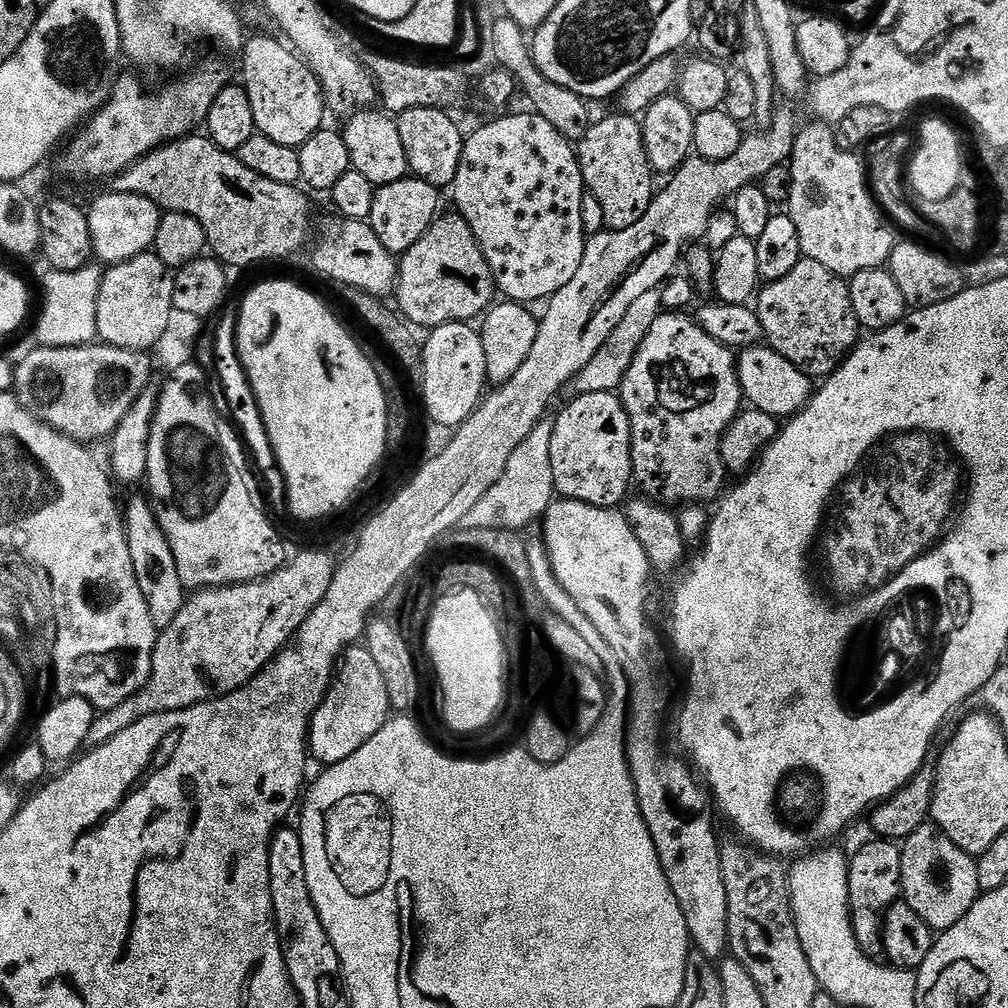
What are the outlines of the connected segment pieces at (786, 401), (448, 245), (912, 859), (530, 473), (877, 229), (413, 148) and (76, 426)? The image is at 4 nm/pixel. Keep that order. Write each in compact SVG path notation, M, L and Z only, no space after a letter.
M767 346L745 348L736 356L736 373L743 399L749 405L777 418L791 418L808 405L814 391L813 377L786 362L782 354Z
M437 215L436 221L429 226L426 234L422 234L422 238L418 238L418 242L414 242L414 246L410 246L410 250L403 253L398 260L396 292L401 300L399 311L404 319L417 329L431 330L443 324L475 321L475 316L480 318L487 313L498 296L492 271L486 262L484 252L480 249L480 243L474 238L474 230L470 230L463 216L444 215Z
M929 822L921 826L918 830L914 830L914 834L910 834L907 840L903 841L900 853L902 854L902 886L900 891L902 893L903 903L910 906L910 910L914 910L914 914L918 914L918 918L922 918L922 922L926 922L926 926L930 926L933 933L939 934L947 930L950 926L954 926L965 914L970 910L970 906L974 906L974 902L982 894L978 886L978 866L975 859L968 852L963 852L958 845L950 842L950 838L935 824Z
M552 418L539 420L534 430L530 430L530 434L522 438L518 450L510 454L510 462L506 462L506 470L502 470L498 482L494 482L494 486L486 490L478 506L474 506L470 514L466 514L463 527L478 530L497 528L514 532L524 530L531 520L539 521L543 517L557 495L554 470L550 466L550 438L554 438L555 425L555 419Z
M811 122L799 129L792 147L792 181L788 184L786 214L798 229L798 242L803 259L822 262L826 270L845 278L858 275L862 270L885 267L898 242L897 233L880 211L866 179L866 168L852 150L840 147L835 131L827 123Z
M411 108L399 113L396 125L398 134L402 134L402 146L406 150L406 162L408 171L417 180L430 182L430 186L441 190L447 189L454 182L458 174L458 162L462 162L462 150L464 149L465 133L460 133L460 128L451 120L449 113L443 108Z
M103 342L74 345L72 348L47 348L36 346L32 353L16 364L16 388L23 397L25 408L37 416L46 418L46 423L57 432L64 433L72 440L107 441L112 432L126 418L130 406L134 406L144 389L149 387L152 376L152 364L143 352L131 352L125 348L115 348Z

